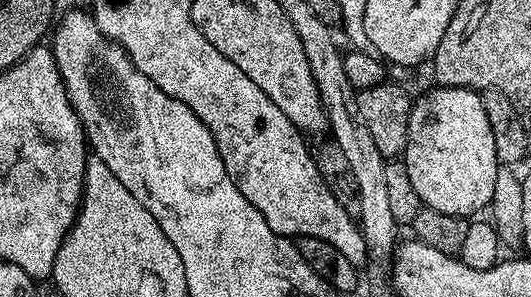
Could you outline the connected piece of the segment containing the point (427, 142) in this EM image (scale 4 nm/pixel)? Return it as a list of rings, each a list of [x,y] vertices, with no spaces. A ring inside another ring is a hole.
[[[440,86],[435,88],[429,94],[424,94],[421,98],[417,97],[412,103],[410,112],[410,124],[408,125],[408,139],[406,148],[402,155],[402,161],[406,172],[410,172],[410,181],[414,183],[414,192],[418,192],[421,203],[424,206],[434,208],[438,212],[446,212],[446,216],[458,216],[459,218],[468,218],[476,216],[480,209],[491,207],[492,197],[494,196],[494,182],[498,177],[501,168],[500,162],[496,159],[494,152],[494,132],[490,132],[490,120],[486,120],[486,108],[484,107],[483,97],[477,91],[458,88],[457,86]]]

